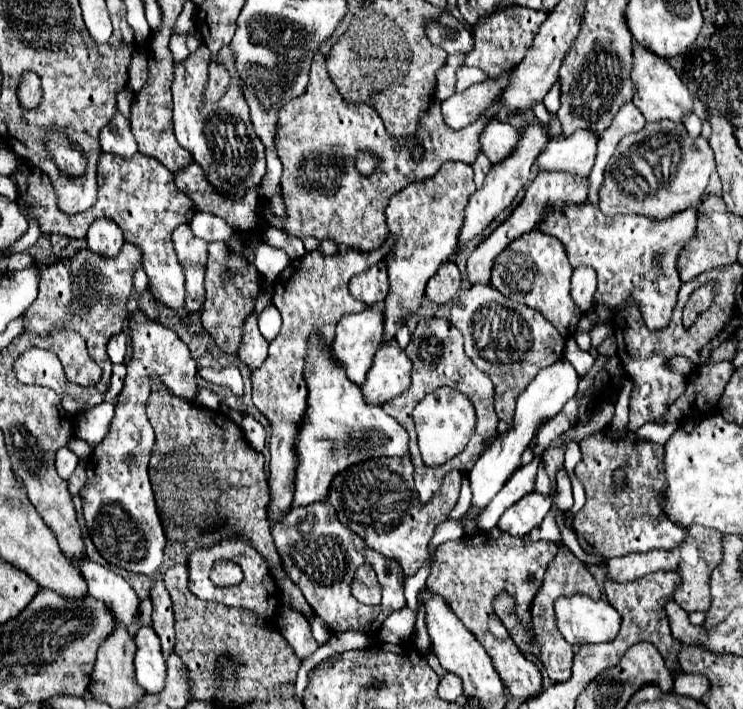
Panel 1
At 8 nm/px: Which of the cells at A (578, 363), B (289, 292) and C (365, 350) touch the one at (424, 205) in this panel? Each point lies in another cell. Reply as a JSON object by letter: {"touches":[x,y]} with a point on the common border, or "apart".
{"A":"apart","B":{"touches":[393,245]},"C":{"touches":[382,323]}}

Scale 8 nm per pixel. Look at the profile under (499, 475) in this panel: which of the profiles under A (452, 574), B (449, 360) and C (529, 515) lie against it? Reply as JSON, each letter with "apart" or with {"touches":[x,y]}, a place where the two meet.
{"A":{"touches":[472,538]},"B":{"touches":[482,453]},"C":"apart"}

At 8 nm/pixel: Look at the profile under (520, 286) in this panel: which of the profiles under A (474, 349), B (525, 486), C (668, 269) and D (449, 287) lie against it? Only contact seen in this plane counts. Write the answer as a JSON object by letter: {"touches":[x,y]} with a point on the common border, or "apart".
{"A":{"touches":[529,308]},"B":"apart","C":{"touches":[560,243]},"D":"apart"}

